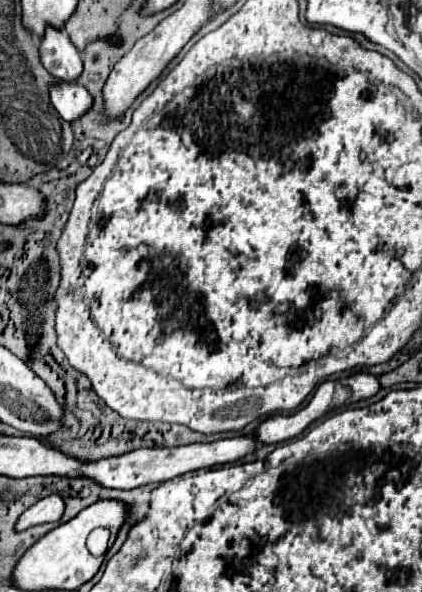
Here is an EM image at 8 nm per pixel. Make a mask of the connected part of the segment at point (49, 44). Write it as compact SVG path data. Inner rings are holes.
M47 25L39 43L39 55L45 69L63 81L75 81L81 71L81 57L77 47L61 33L61 29Z

